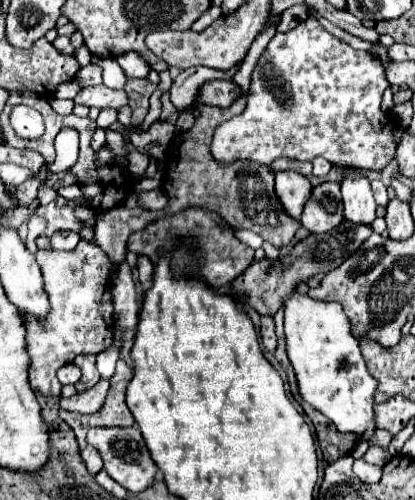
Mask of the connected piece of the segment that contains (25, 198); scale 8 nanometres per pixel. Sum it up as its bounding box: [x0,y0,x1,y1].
[16,163,50,205]

